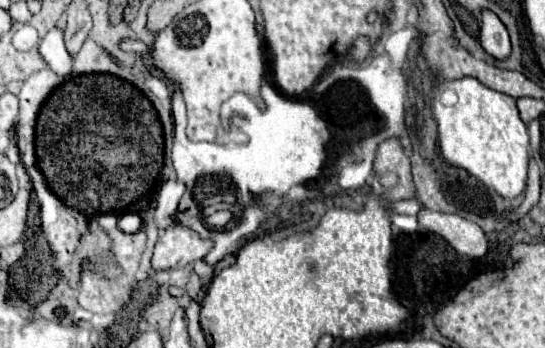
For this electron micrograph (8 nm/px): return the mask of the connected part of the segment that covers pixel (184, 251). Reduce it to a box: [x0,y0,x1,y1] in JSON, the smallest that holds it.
[151,223,211,271]

